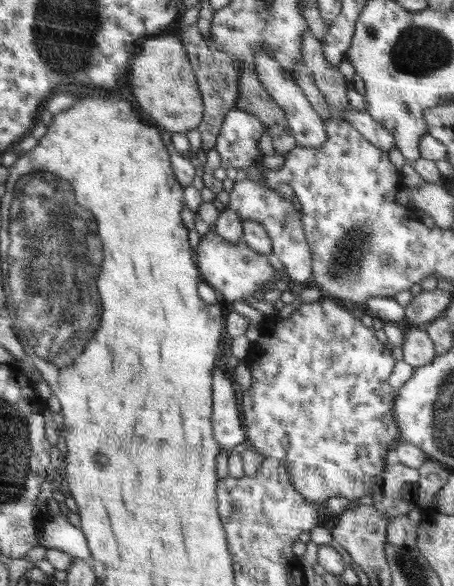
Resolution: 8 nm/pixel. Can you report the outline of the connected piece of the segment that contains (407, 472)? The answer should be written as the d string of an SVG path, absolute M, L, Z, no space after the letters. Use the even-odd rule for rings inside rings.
M392 460L373 485L373 508L385 520L409 515L418 504L418 469Z

